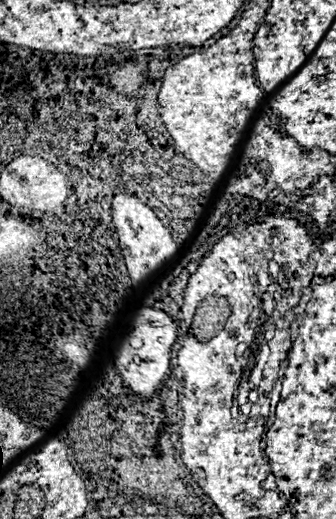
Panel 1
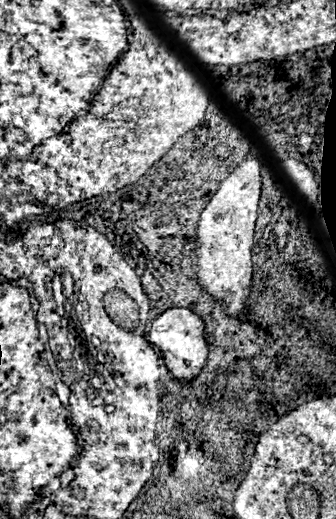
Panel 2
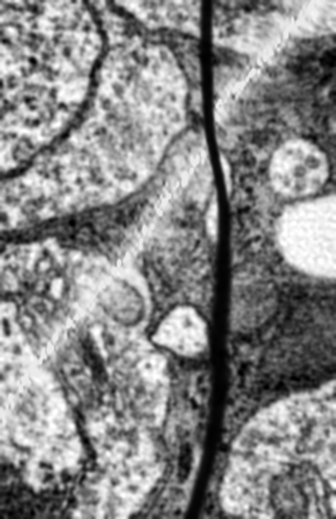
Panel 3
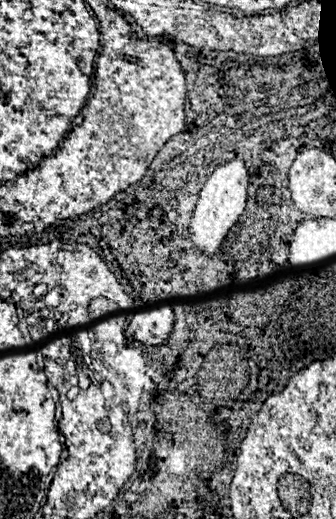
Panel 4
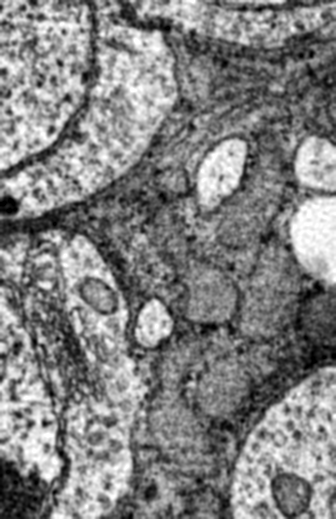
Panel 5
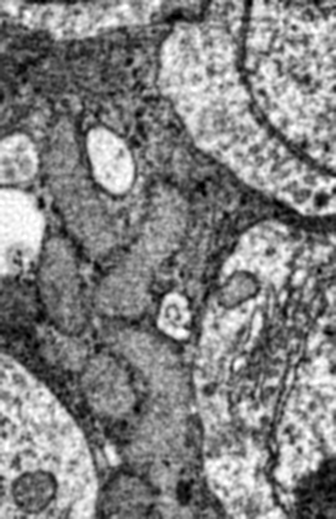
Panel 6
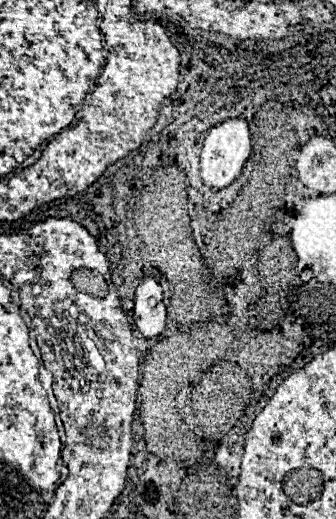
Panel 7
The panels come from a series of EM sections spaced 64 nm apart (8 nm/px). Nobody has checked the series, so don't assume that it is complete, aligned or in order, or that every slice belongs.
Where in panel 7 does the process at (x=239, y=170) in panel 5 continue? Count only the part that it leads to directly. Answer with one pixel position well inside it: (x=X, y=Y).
(x=227, y=147)

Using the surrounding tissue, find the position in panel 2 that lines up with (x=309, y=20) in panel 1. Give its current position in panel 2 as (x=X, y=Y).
(x=50, y=6)

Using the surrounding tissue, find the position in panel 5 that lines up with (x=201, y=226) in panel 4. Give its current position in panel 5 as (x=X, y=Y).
(x=199, y=207)

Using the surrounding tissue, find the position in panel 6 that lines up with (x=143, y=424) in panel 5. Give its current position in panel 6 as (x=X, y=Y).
(x=187, y=422)

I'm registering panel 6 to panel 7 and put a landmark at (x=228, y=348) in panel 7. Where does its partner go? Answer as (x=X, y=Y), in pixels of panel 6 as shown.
(x=100, y=340)

